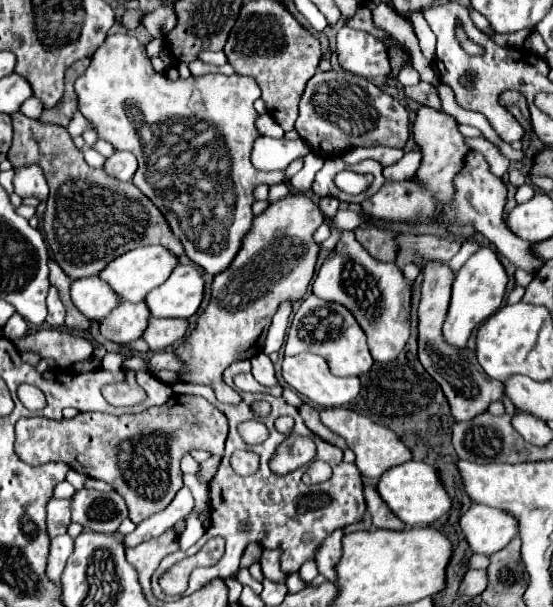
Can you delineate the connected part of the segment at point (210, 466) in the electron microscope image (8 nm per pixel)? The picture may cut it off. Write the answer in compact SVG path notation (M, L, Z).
M211 456L209 460L205 460L205 462L201 464L201 480L209 482L211 476L217 472L217 466L219 466L219 456Z

